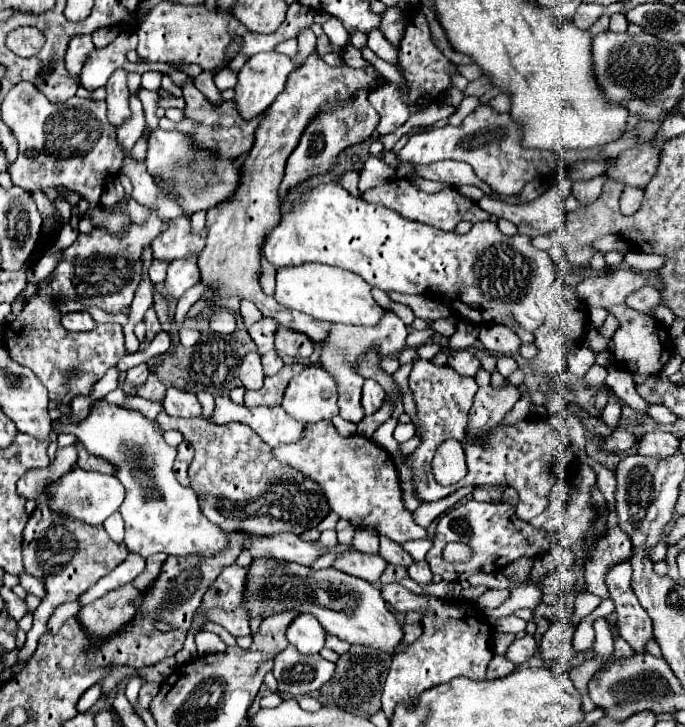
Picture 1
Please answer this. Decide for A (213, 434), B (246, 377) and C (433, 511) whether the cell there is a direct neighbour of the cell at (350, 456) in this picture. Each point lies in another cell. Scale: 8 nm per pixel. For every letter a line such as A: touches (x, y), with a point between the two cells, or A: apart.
A: touches (303, 475)
B: apart
C: touches (417, 522)

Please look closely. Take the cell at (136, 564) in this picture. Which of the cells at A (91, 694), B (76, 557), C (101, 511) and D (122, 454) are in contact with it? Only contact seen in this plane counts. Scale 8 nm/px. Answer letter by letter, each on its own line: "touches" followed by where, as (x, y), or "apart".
A: apart
B: touches (103, 576)
C: apart
D: touches (137, 554)

